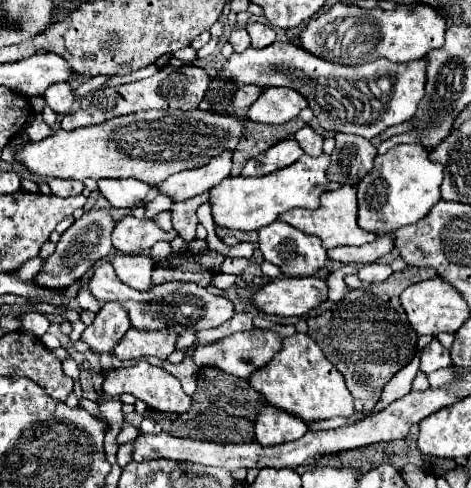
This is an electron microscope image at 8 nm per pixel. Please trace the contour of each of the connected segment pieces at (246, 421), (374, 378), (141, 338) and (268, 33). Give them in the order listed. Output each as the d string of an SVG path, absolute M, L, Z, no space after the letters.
M199 368L197 370L197 392L193 394L191 410L175 420L167 418L163 412L157 410L145 410L143 418L153 418L161 424L163 432L169 432L171 436L181 438L193 438L193 440L207 440L217 444L231 444L231 442L251 442L253 440L253 420L247 416L255 416L255 406L263 398L249 386L247 380L233 378L217 368Z
M409 266L401 272L393 272L385 282L359 288L359 292L349 292L335 308L307 318L311 338L317 340L327 360L343 374L345 384L353 394L357 412L369 414L377 404L383 386L413 360L417 352L417 332L409 324L399 296L407 286L435 276L437 272L433 268Z
M129 328L125 336L113 348L119 360L139 360L145 356L157 356L159 360L167 360L175 350L177 334L169 328L163 330L137 330Z
M255 22L255 24L247 24L245 30L251 36L251 48L265 48L269 44L275 42L275 32L271 26Z

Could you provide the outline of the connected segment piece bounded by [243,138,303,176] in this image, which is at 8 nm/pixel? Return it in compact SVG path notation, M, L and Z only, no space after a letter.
M287 138L275 146L271 146L267 152L259 154L257 158L249 160L243 168L243 176L265 176L275 170L281 170L285 166L291 166L295 160L303 156L303 150L293 138Z

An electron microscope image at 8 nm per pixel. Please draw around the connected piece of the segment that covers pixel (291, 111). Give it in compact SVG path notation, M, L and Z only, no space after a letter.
M265 88L263 94L247 110L247 118L259 124L285 124L295 118L307 100L289 88Z

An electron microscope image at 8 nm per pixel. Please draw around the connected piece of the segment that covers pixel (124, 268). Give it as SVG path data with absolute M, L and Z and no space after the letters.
M119 254L113 258L113 268L119 276L121 282L125 282L127 286L145 292L153 286L151 282L151 272L153 272L153 264L149 260L149 256L137 254L137 256L127 256L127 254Z

